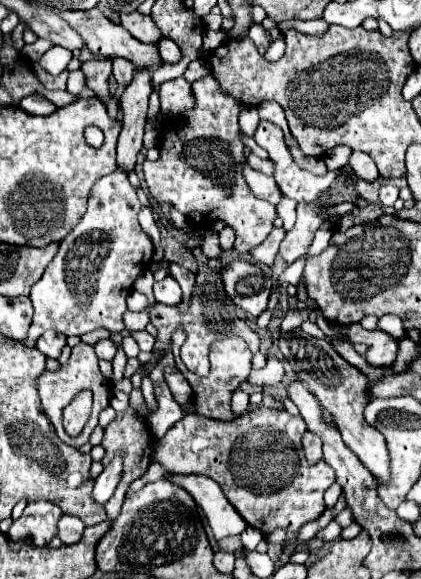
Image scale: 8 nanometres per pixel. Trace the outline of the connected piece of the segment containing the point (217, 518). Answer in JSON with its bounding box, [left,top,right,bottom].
[165,471,247,541]

